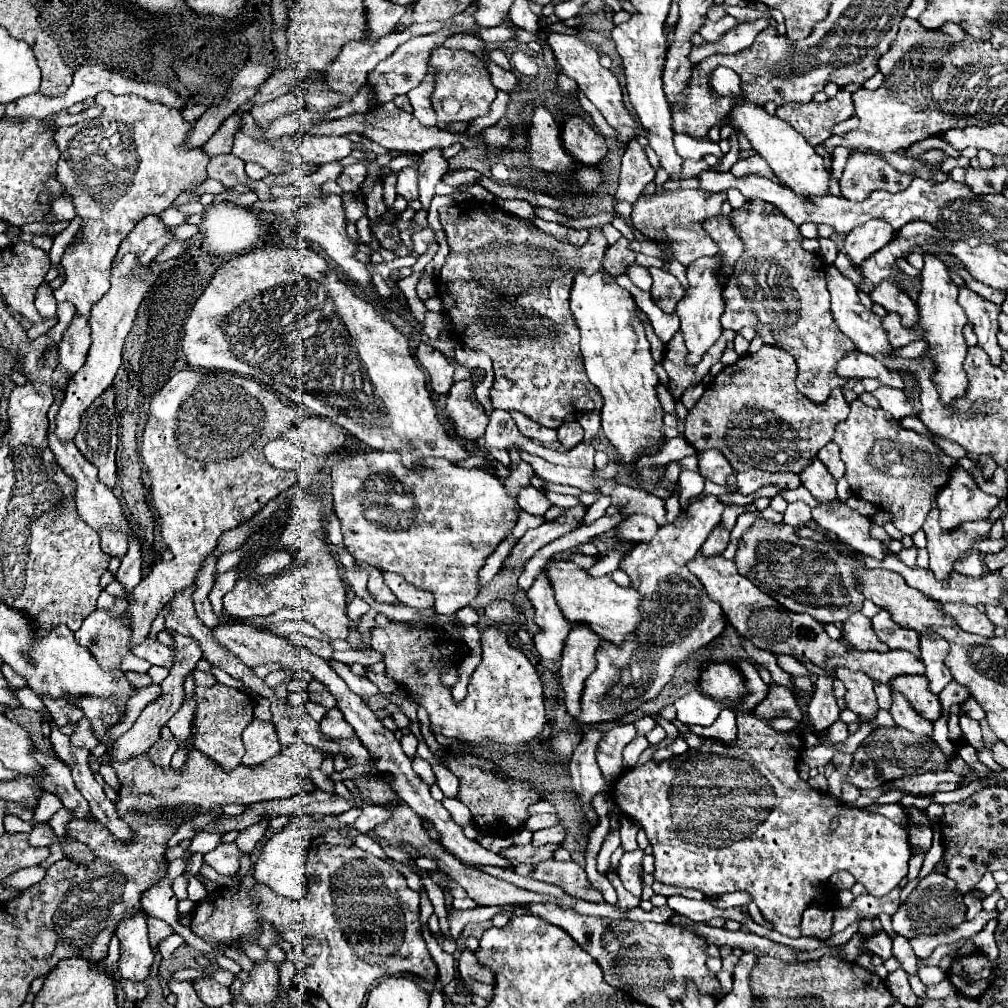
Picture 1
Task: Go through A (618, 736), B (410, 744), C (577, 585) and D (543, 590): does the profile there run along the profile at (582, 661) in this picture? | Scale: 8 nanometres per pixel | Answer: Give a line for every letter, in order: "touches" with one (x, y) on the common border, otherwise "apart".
A: apart
B: apart
C: touches (589, 627)
D: touches (564, 644)

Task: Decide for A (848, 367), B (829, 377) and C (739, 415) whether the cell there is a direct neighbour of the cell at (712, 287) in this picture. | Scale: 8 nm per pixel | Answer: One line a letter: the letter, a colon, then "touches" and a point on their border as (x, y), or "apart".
A: apart
B: touches (724, 309)
C: apart

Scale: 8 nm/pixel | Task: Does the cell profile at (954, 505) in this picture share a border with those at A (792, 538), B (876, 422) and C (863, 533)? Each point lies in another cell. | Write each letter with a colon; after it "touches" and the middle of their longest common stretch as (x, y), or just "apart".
A: apart
B: touches (946, 483)
C: apart

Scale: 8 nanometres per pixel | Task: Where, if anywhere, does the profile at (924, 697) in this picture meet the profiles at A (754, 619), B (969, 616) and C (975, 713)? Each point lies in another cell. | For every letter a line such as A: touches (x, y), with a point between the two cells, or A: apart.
A: touches (905, 674)
B: apart
C: apart

